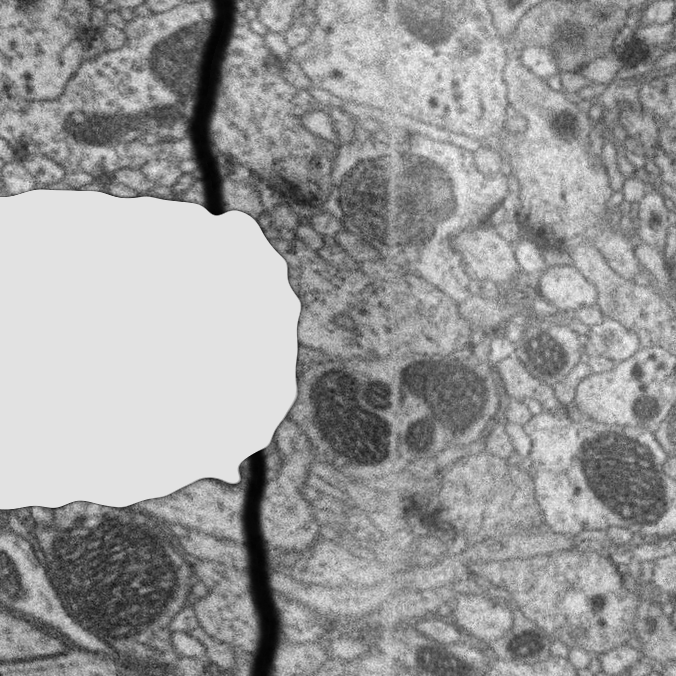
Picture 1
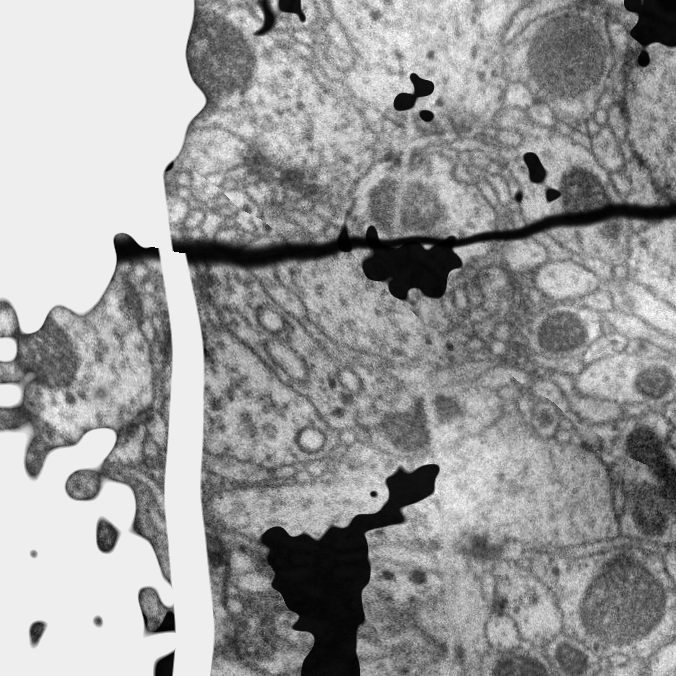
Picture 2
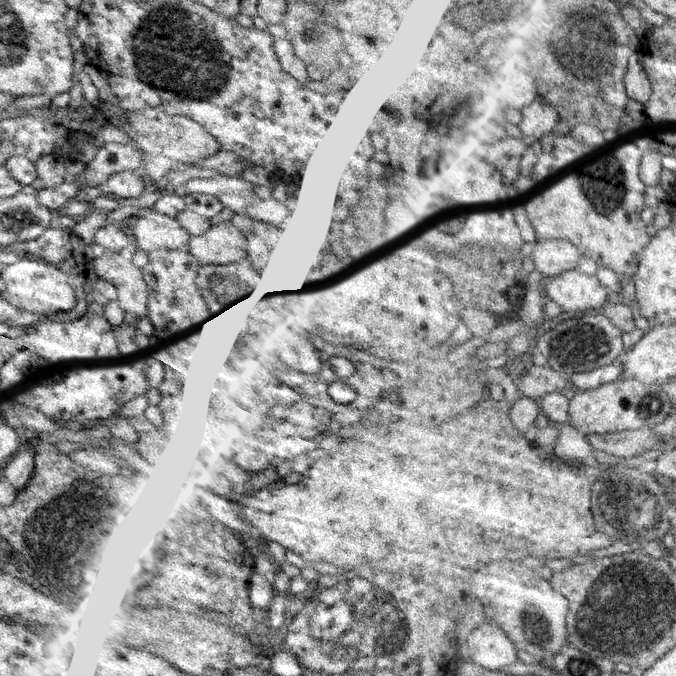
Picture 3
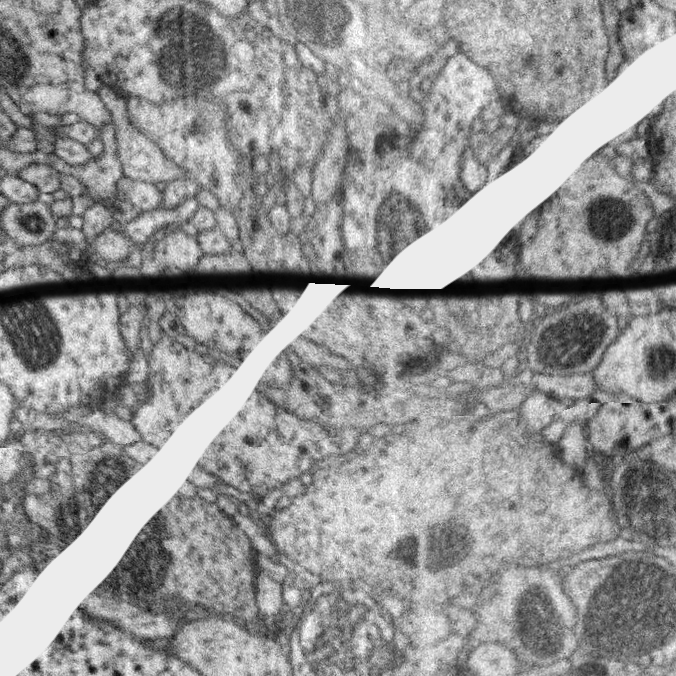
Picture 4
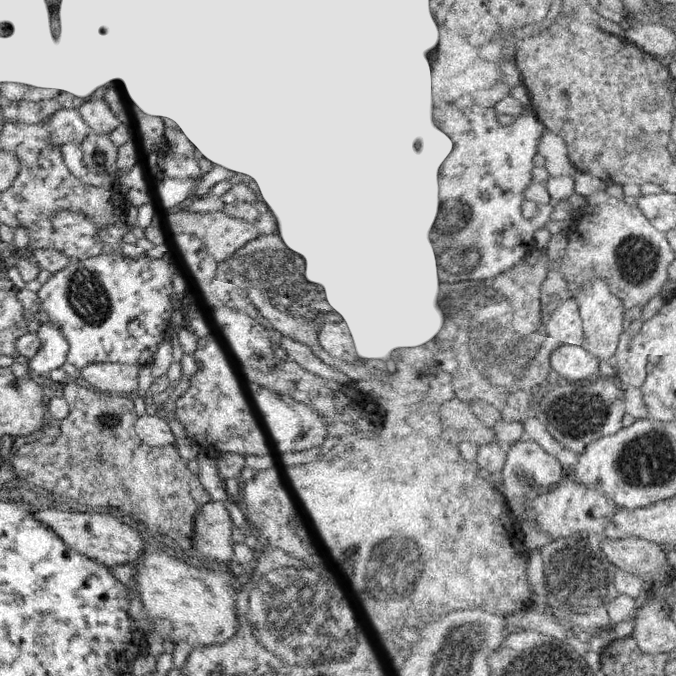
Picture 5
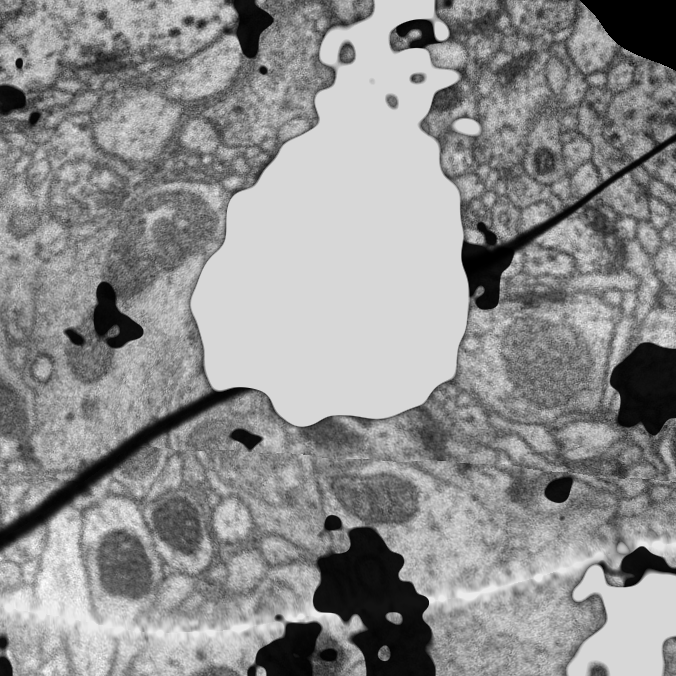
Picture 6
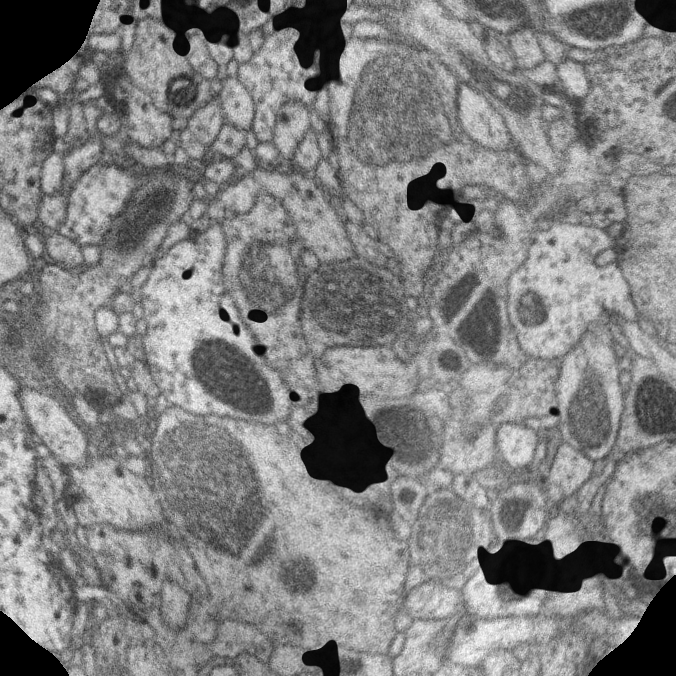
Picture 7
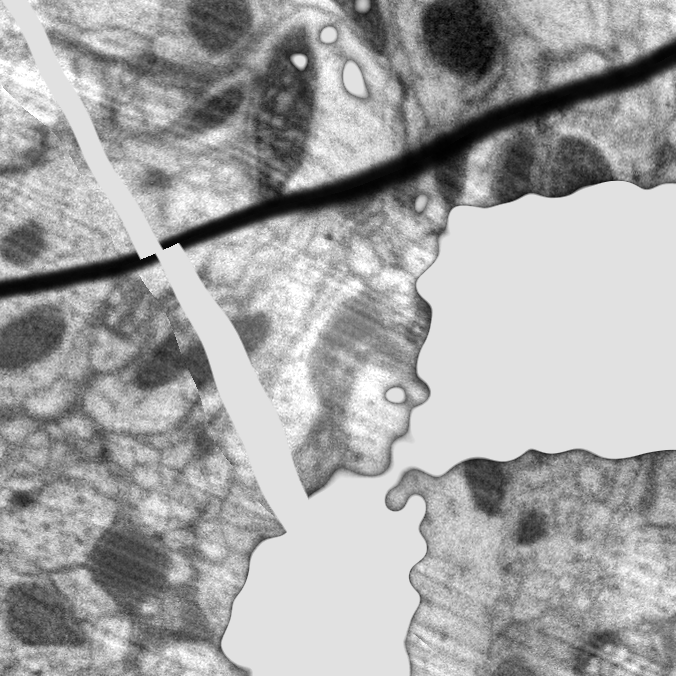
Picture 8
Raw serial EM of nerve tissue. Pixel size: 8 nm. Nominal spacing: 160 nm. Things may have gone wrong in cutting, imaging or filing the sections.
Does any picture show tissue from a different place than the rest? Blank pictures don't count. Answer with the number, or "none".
8

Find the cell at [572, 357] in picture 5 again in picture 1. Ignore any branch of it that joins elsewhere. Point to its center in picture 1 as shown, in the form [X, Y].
[565, 287]

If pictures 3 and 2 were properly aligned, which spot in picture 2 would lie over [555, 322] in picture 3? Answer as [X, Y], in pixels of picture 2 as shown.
[546, 313]

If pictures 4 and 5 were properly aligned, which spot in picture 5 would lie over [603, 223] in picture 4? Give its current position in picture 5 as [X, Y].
[618, 254]

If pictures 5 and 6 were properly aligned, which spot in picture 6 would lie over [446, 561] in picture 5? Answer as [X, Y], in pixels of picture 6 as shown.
[86, 400]

